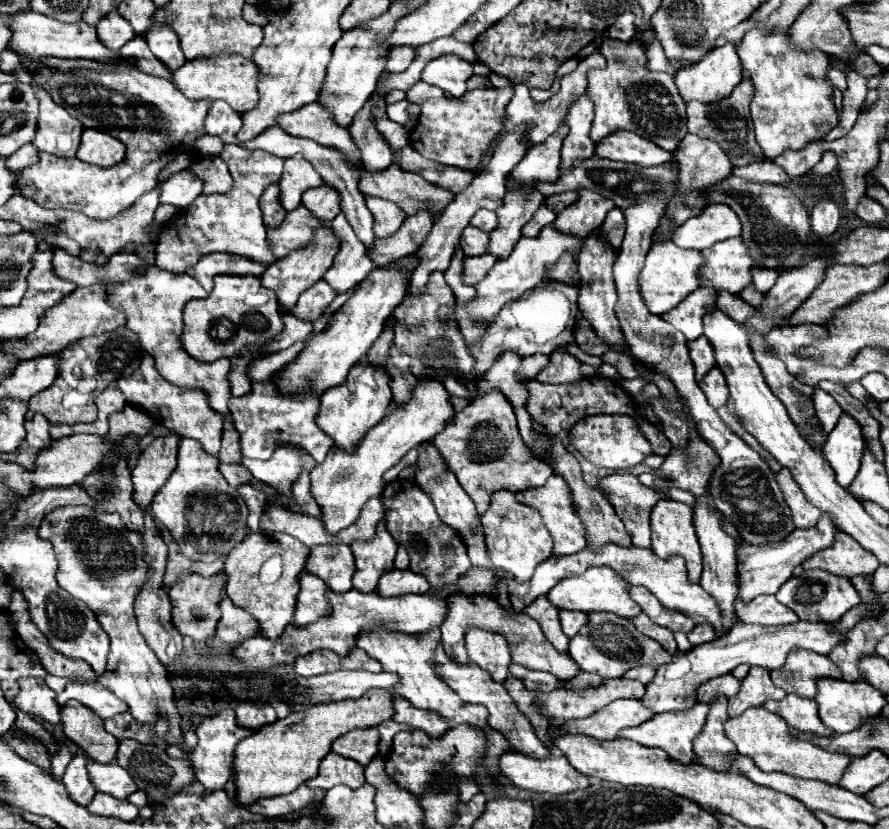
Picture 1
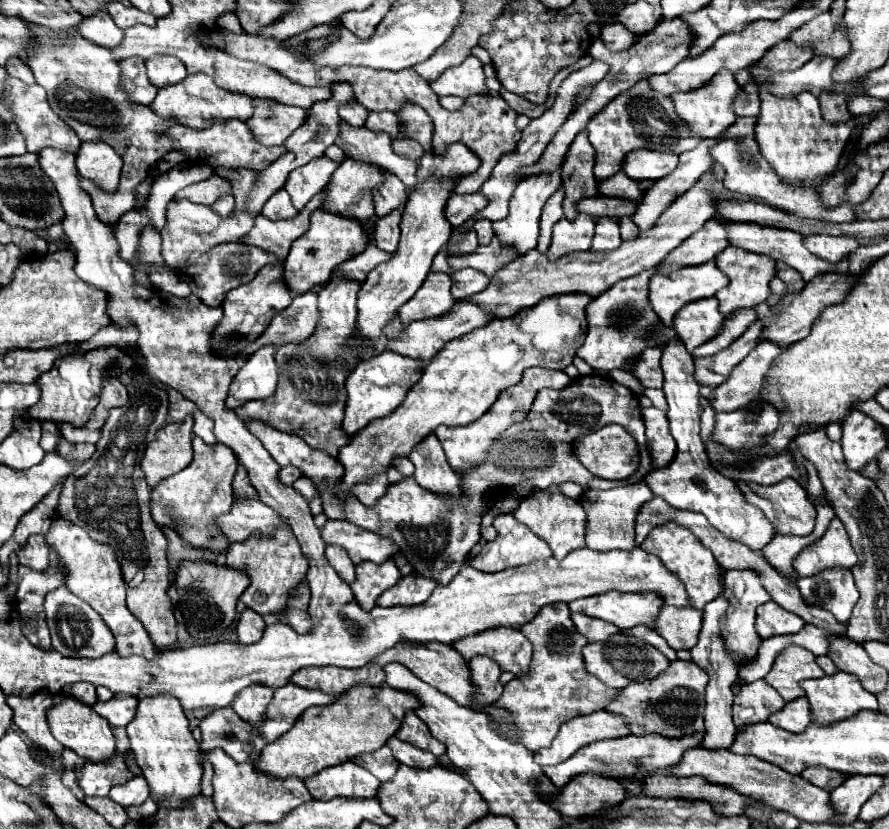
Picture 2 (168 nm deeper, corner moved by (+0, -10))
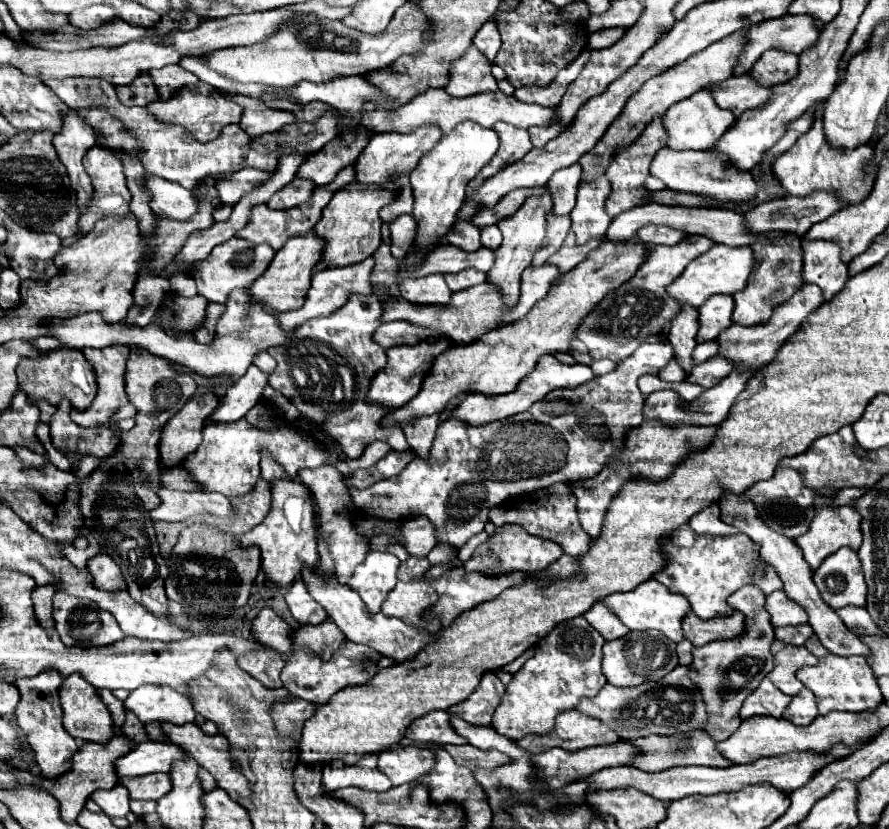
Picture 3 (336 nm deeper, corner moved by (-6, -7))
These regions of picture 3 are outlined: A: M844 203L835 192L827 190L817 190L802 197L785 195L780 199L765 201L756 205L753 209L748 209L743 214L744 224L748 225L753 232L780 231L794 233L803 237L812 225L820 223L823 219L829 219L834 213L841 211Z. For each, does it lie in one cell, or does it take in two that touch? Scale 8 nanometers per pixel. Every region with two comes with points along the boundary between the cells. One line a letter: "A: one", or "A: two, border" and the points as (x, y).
A: one

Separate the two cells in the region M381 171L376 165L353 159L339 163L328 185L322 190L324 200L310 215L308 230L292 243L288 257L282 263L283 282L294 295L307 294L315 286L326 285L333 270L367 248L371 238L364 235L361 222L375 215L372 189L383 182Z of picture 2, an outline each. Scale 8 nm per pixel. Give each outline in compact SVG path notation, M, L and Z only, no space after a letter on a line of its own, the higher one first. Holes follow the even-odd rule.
M346 159L339 163L337 170L332 173L328 185L324 186L324 200L322 200L320 209L328 211L329 214L337 214L341 218L356 220L361 223L364 220L372 219L375 215L372 189L380 186L383 182L380 167L353 159Z
M320 207L310 215L308 230L292 243L288 257L282 263L283 282L294 295L307 294L315 286L323 286L329 282L332 271L342 265L345 260L361 254L371 238L364 235L361 223L356 220L341 218L337 214L329 214Z

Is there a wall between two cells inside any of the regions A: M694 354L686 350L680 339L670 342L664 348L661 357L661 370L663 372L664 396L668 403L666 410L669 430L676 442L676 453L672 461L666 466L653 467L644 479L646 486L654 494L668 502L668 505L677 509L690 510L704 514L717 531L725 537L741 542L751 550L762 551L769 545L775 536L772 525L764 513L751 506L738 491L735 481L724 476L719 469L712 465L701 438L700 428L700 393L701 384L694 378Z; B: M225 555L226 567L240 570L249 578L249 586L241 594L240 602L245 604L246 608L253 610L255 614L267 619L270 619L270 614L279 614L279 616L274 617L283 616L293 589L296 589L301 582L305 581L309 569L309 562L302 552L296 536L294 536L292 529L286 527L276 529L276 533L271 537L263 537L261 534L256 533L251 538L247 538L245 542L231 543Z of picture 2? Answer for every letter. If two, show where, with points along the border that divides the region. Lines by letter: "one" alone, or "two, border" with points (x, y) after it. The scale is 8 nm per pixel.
A: one
B: one

